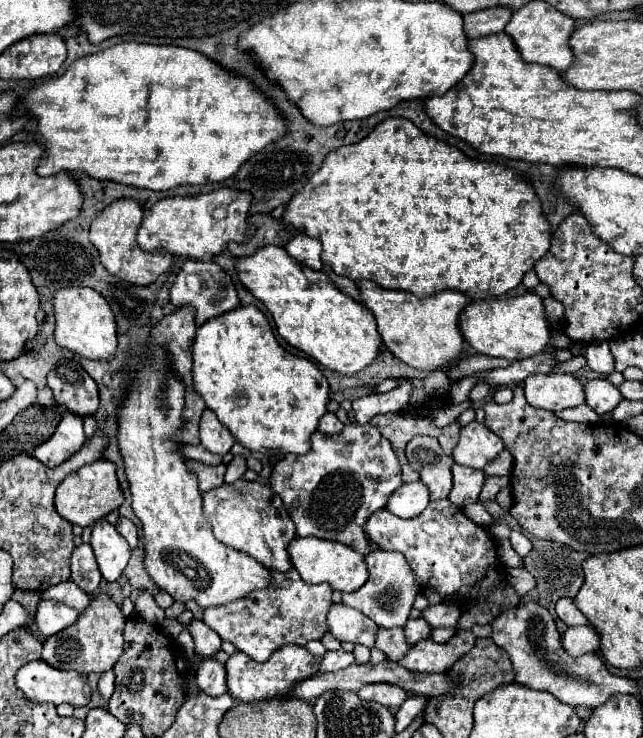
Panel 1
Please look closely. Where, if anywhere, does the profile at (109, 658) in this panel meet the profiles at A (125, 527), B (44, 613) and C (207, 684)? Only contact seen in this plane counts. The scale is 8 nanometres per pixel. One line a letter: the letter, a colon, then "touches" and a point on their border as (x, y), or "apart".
A: apart
B: touches (62, 629)
C: apart

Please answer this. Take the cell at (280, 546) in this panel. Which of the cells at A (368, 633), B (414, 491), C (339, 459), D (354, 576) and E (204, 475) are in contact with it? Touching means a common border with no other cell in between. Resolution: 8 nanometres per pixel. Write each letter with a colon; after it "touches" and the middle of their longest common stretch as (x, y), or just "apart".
A: apart
B: apart
C: touches (285, 508)
D: touches (288, 552)
E: touches (212, 488)

